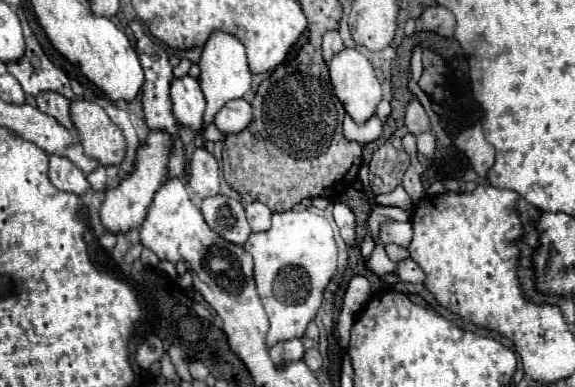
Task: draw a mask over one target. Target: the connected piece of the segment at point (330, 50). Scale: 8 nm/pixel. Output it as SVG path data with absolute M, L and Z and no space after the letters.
M336 29L332 31L326 31L324 33L324 43L322 43L322 51L324 51L324 61L330 61L334 53L342 51L344 45L342 45L342 39L340 39L340 33Z

